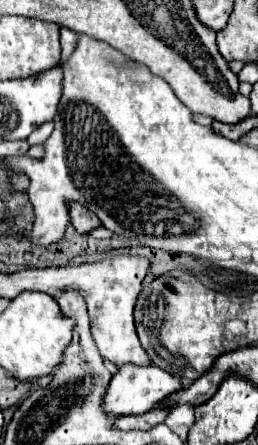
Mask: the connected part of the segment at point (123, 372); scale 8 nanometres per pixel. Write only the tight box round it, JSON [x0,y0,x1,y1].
[104,364,182,416]

